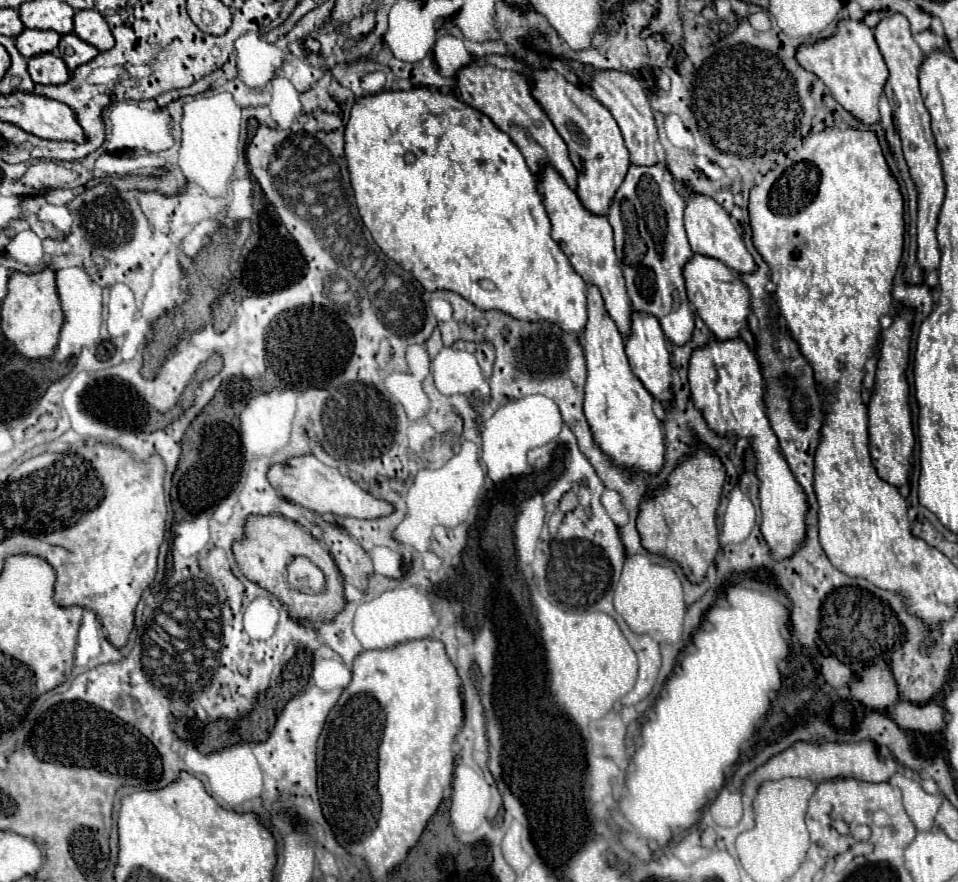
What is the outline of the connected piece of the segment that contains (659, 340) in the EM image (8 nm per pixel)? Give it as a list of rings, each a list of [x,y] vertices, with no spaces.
[[[632,314],[632,334],[626,340],[626,356],[630,360],[632,372],[636,378],[644,384],[644,388],[662,404],[672,406],[674,394],[672,394],[672,362],[670,352],[666,346],[664,332],[660,330],[660,324],[656,318],[640,318],[640,314]]]

